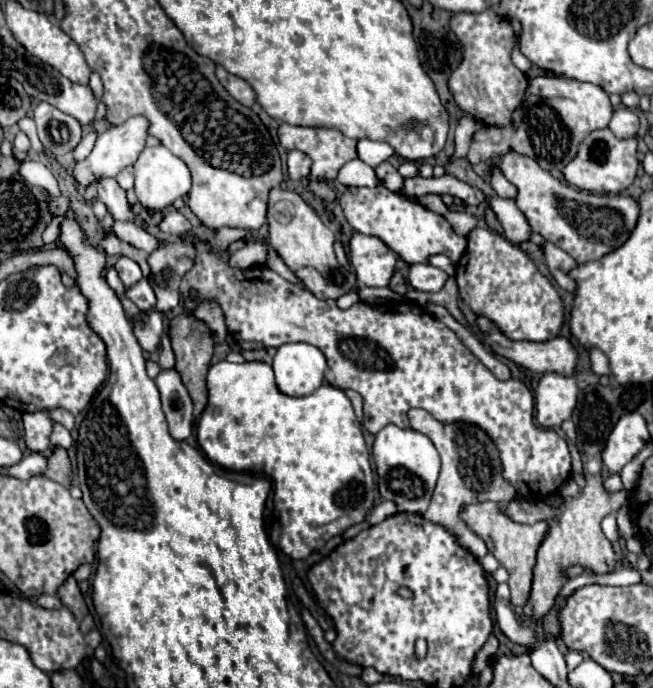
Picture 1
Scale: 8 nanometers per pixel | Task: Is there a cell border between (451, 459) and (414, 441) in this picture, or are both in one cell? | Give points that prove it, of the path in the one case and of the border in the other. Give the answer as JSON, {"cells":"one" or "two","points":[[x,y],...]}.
{"cells":"two","points":[[409,427],[428,436],[434,443],[441,458],[439,478],[430,505],[423,515]]}

